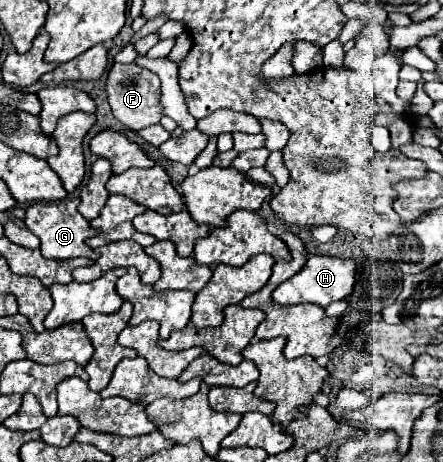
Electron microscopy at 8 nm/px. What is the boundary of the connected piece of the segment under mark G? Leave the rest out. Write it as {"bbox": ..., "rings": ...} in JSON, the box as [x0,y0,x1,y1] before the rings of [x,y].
{"bbox":[25,198,97,260],"rings":[[[79,198],[73,200],[61,200],[59,204],[47,204],[47,202],[37,202],[31,204],[27,208],[27,216],[25,216],[25,224],[27,228],[41,240],[41,254],[45,258],[51,260],[69,260],[69,258],[77,258],[77,256],[87,256],[91,260],[97,260],[97,252],[93,252],[85,240],[91,238],[93,234],[97,234],[97,230],[93,230],[89,226],[89,220],[85,220],[79,212]]]}

